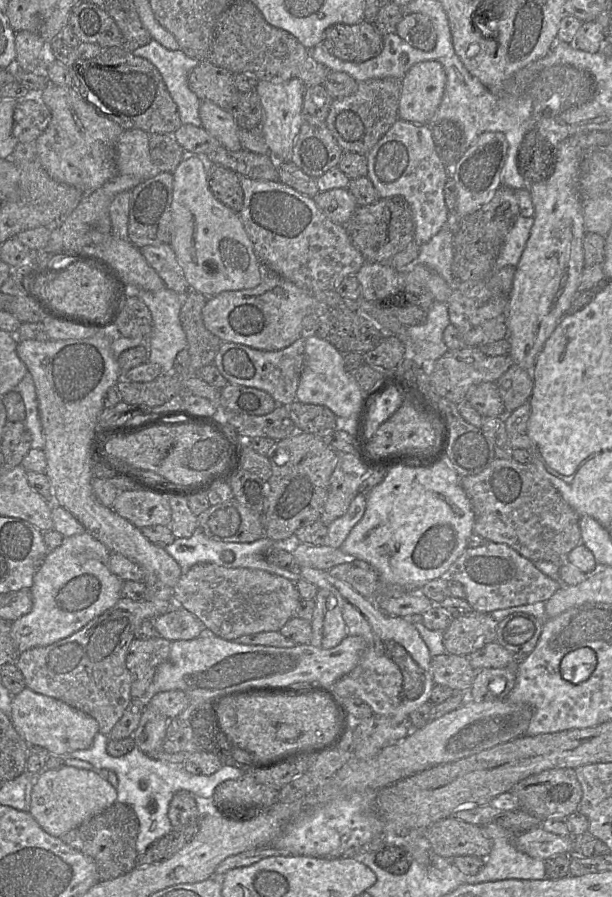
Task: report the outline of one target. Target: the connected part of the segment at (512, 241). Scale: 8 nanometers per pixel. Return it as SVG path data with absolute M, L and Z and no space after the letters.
M519 216L506 236L505 242L494 264L494 271L499 271L505 266L516 267L534 223L533 217Z

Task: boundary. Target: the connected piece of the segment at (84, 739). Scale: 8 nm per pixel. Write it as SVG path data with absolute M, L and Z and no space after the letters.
M25 688L12 699L10 719L15 730L30 746L41 746L47 749L50 755L63 756L76 750L88 749L99 732L99 724L96 719L83 711L71 707L65 702L36 693L29 688Z

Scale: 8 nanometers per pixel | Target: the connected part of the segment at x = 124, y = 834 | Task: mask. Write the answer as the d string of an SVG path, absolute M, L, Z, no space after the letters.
M115 802L102 813L59 837L65 844L91 857L100 881L115 879L137 866L138 818L130 805Z

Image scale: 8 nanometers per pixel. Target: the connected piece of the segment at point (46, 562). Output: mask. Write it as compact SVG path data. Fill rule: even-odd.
M87 531L64 537L59 547L47 553L34 574L30 588L33 600L32 610L12 622L11 636L20 653L34 647L48 646L67 638L116 604L121 598L123 581L109 570L110 555L111 552Z

